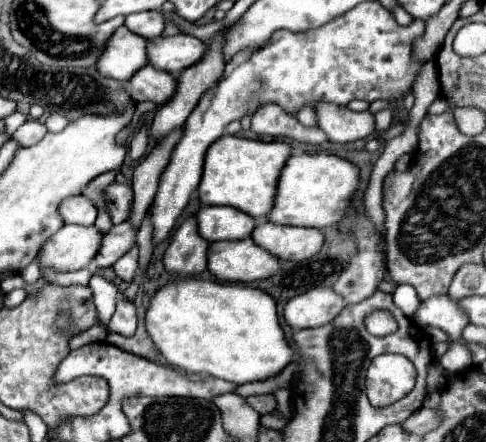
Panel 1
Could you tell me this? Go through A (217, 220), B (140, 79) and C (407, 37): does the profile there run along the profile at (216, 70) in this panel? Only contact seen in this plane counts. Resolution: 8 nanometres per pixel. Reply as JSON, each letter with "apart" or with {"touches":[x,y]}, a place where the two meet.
{"A":"apart","B":{"touches":[173,94]},"C":{"touches":[205,94]}}

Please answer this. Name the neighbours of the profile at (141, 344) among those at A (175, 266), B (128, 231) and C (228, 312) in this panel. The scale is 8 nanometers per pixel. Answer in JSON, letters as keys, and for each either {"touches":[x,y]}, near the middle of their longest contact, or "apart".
{"A":"apart","B":"apart","C":{"touches":[149,335]}}

